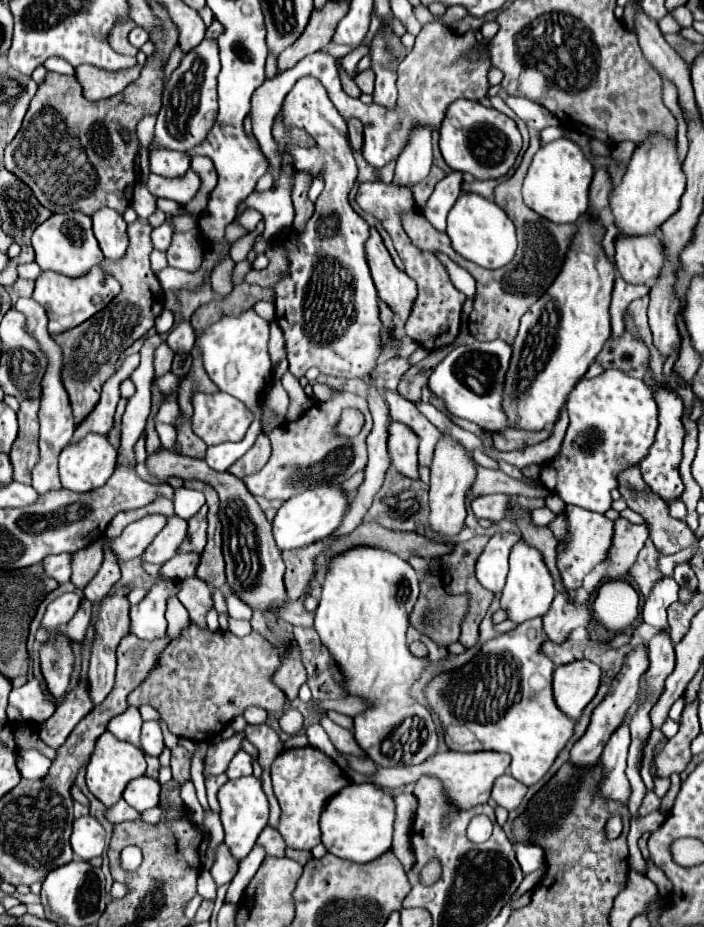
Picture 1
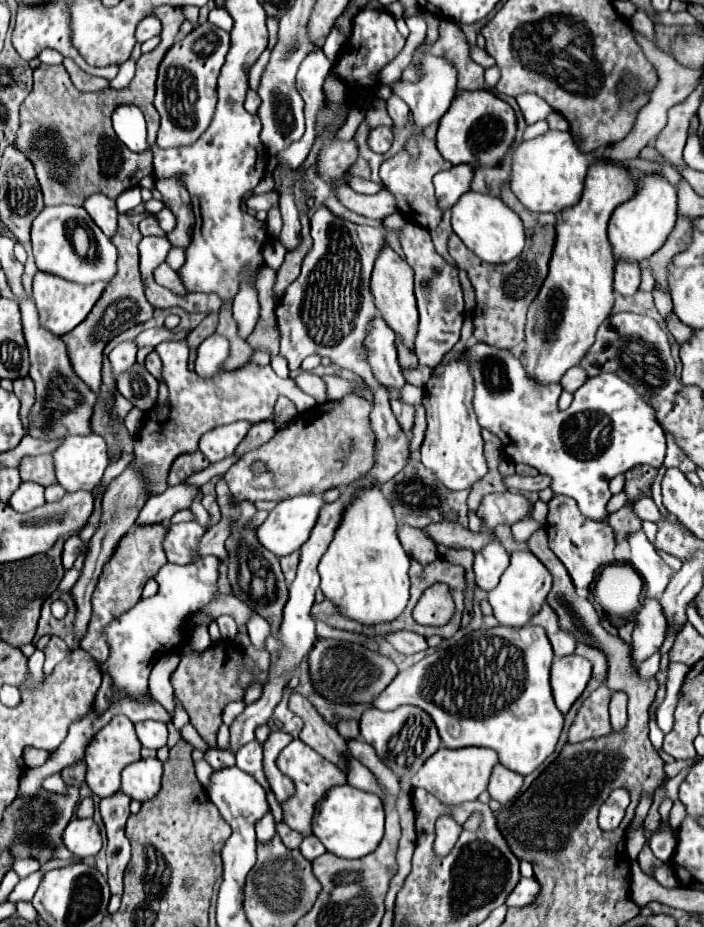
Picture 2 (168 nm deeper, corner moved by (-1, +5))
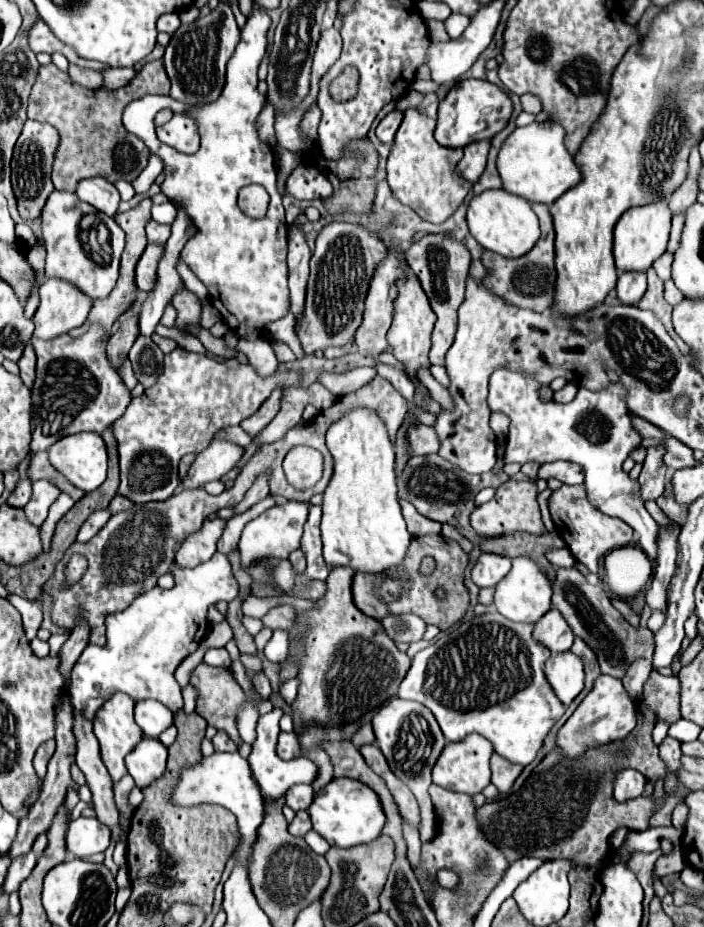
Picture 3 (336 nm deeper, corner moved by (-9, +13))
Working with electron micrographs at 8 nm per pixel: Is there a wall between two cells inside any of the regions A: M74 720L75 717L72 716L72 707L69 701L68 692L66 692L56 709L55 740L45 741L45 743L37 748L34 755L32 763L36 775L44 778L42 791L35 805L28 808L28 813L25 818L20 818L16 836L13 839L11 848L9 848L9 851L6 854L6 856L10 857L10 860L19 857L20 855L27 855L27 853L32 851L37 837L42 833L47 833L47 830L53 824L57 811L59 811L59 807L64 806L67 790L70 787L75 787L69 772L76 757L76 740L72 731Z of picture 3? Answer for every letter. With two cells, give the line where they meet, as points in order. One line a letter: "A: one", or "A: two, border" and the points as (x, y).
A: two, border (55, 740), (55, 748), (49, 757), (44, 777)

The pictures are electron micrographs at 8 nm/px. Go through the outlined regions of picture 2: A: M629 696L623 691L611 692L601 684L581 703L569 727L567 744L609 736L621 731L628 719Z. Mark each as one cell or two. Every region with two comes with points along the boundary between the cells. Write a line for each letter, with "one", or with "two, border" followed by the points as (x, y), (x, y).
A: two, border (612, 692), (608, 703), (608, 711), (609, 720), (614, 731)

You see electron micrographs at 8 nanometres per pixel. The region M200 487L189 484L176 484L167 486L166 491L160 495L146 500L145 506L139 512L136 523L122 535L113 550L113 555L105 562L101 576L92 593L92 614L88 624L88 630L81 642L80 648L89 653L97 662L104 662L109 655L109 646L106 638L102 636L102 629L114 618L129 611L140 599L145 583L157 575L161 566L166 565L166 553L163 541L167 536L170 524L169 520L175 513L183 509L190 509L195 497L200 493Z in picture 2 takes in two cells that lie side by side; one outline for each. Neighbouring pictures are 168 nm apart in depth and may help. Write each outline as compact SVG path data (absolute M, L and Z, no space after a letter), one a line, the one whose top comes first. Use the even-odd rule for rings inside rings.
M184 483L167 486L166 491L146 500L136 522L141 525L169 522L175 513L191 508L195 497L201 492L199 488Z
M168 522L152 525L134 523L133 527L119 538L113 555L105 562L101 576L99 576L92 593L92 614L88 630L80 646L97 662L104 662L109 655L109 646L106 645L105 636L102 636L102 629L111 620L133 608L144 597L142 592L145 583L152 577L154 578L161 566L168 562L163 541L167 536L169 526Z

